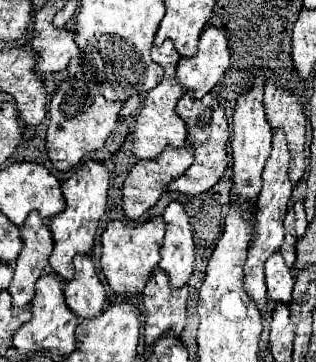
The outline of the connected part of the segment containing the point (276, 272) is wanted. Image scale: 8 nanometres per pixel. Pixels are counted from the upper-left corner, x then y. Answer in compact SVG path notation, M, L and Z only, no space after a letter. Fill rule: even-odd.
M275 252L265 262L265 282L267 282L267 294L271 296L271 300L283 302L283 304L287 304L291 300L291 290L293 290L295 278L279 252Z

